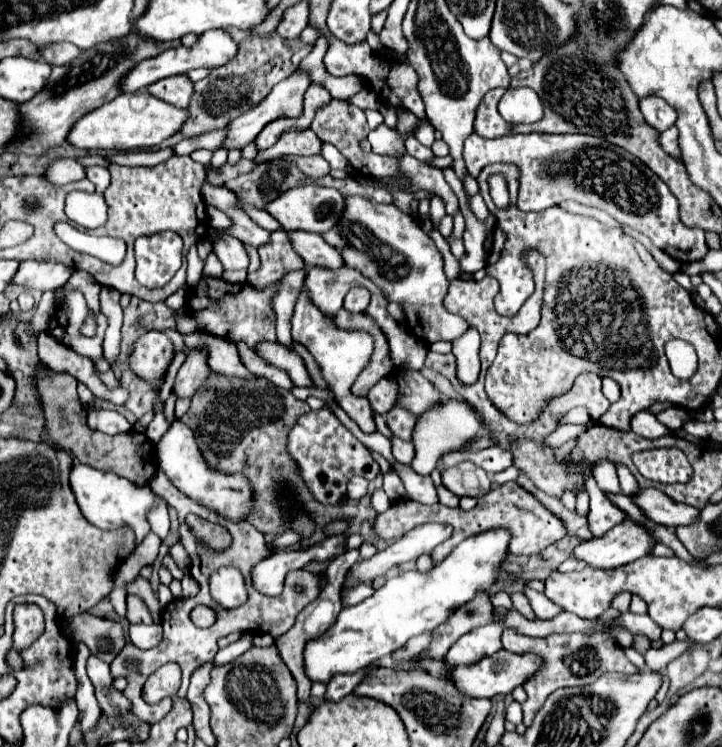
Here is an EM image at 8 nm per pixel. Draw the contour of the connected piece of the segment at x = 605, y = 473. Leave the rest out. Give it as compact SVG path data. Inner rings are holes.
M598 461L594 465L594 477L598 481L598 487L602 491L610 491L610 493L620 493L620 483L618 483L618 475L612 463L608 461Z

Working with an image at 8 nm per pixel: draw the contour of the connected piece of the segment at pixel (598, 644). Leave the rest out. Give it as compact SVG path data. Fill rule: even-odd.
M504 631L502 633L502 647L512 653L540 653L544 657L544 669L532 677L532 681L524 683L524 691L528 693L528 701L522 705L524 711L524 725L532 725L532 713L536 713L548 695L560 687L576 687L576 685L590 685L600 677L600 667L602 673L616 671L624 675L634 675L638 669L626 659L624 651L616 645L616 639L610 635L590 635L590 637L580 637L578 633L572 635L552 635L544 639L534 639L534 637L520 637L518 633Z

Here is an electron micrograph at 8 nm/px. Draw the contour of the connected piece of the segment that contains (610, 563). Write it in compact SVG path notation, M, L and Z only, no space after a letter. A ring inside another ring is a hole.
M624 519L604 537L594 537L580 543L574 549L574 555L596 569L614 569L650 555L654 545L656 539L644 525Z

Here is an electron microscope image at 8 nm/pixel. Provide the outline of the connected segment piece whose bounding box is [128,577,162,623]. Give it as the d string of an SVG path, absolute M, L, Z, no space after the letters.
M138 577L134 583L130 583L130 585L128 585L128 593L138 595L138 597L148 605L148 609L150 609L150 613L152 613L152 619L154 619L156 623L162 623L162 605L160 605L160 601L158 601L152 585L150 585L146 579Z

